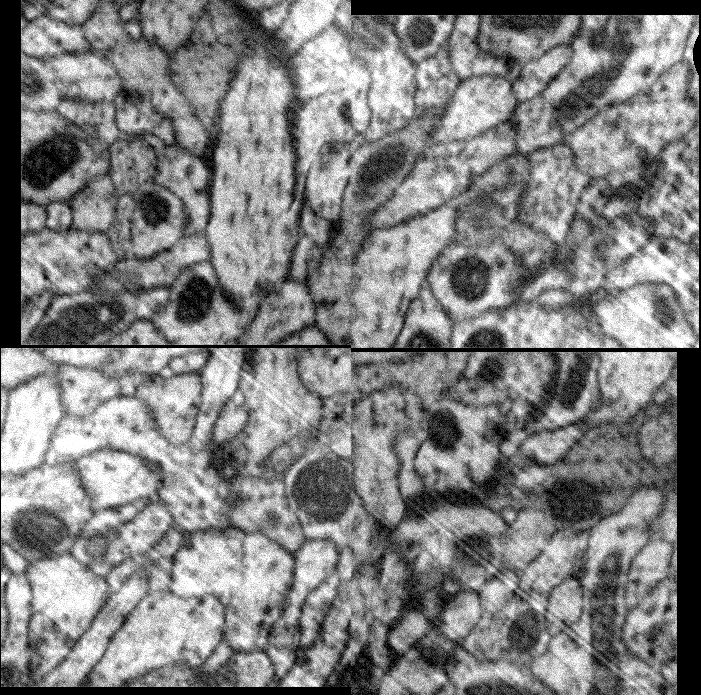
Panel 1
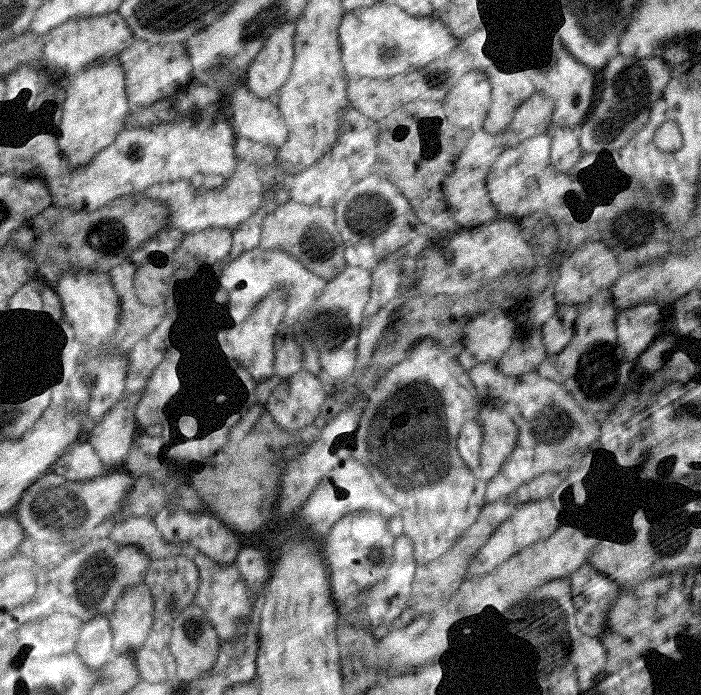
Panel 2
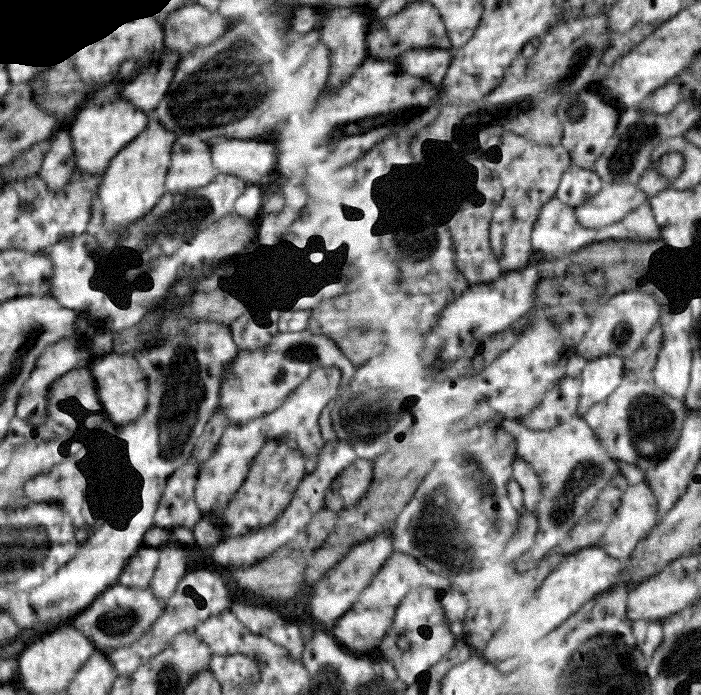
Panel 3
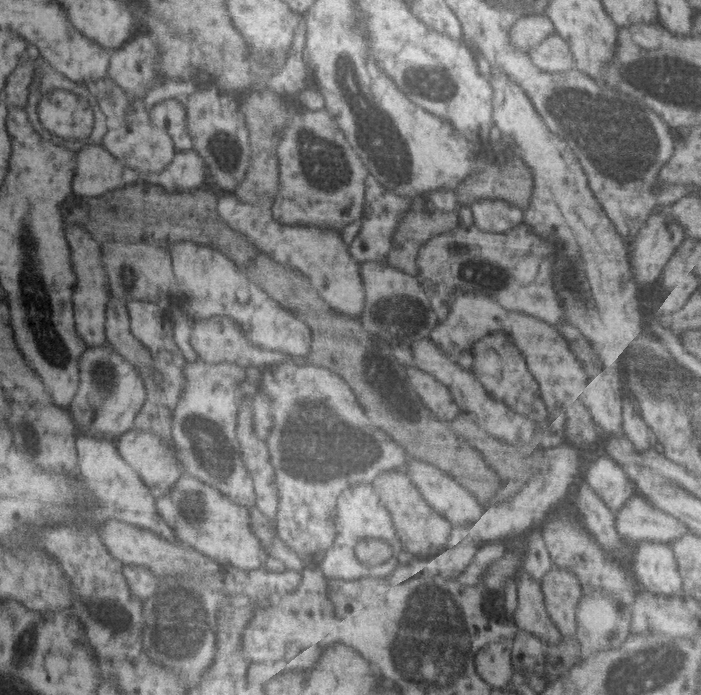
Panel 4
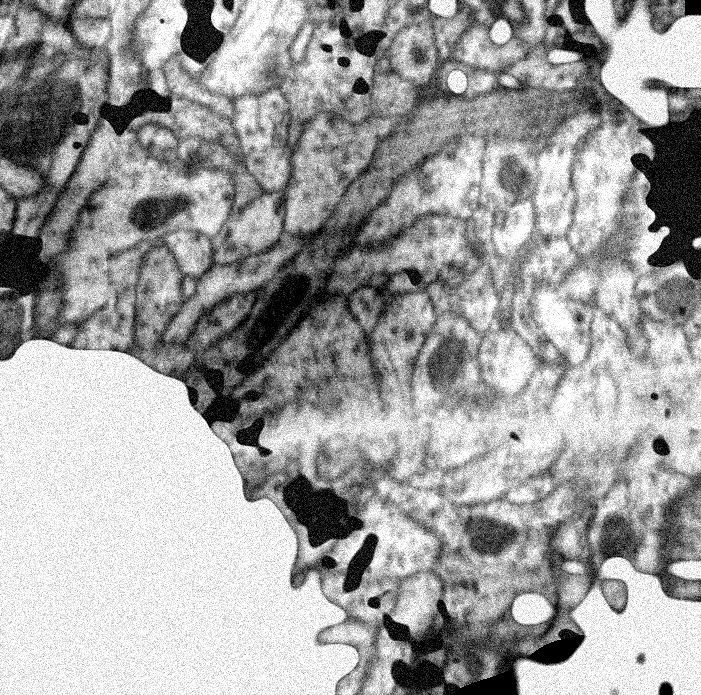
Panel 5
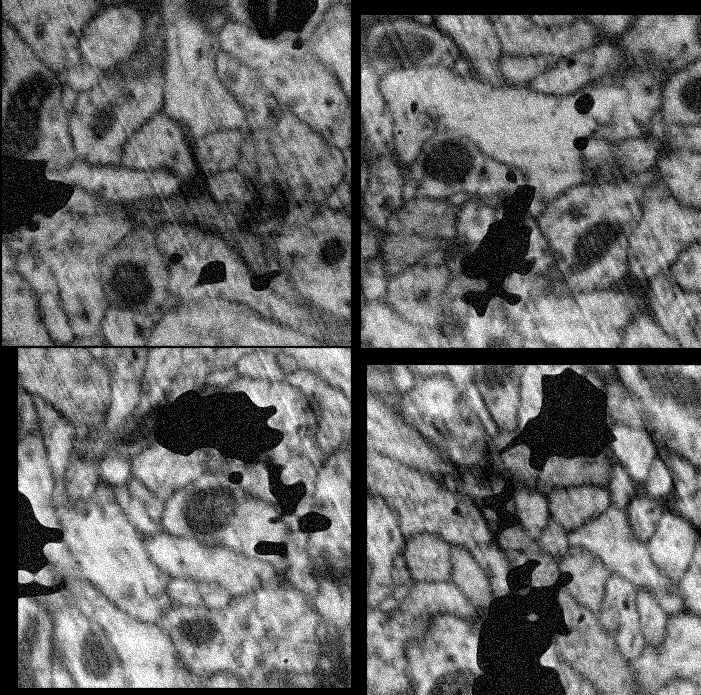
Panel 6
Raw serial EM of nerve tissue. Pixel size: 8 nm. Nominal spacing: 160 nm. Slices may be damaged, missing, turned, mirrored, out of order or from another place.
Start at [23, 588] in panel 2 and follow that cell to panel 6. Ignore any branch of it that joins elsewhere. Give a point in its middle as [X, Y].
[671, 549]

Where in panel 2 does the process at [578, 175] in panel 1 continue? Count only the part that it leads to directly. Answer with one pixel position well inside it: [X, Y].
[592, 593]

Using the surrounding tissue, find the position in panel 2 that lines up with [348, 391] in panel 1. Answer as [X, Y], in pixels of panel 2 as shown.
[389, 113]

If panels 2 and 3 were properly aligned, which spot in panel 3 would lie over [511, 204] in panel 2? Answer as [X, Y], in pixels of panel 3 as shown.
[542, 255]

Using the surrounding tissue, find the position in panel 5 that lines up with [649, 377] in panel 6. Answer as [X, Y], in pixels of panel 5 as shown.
[10, 337]

